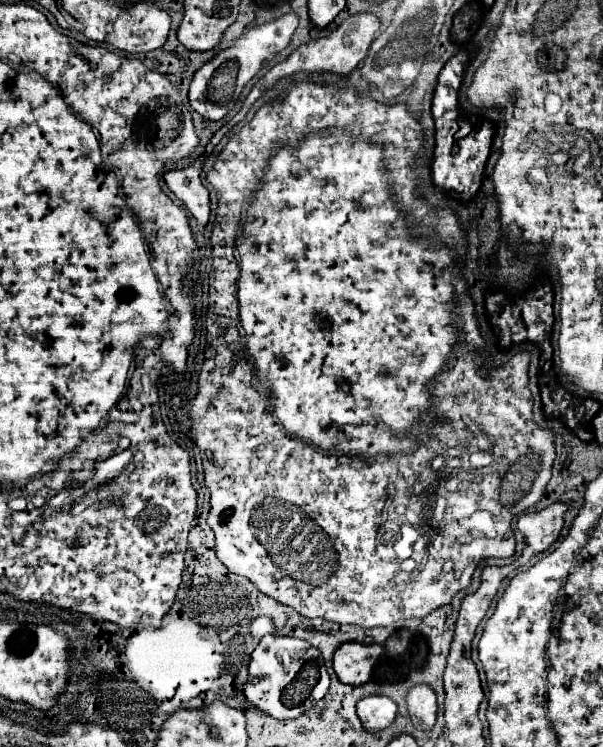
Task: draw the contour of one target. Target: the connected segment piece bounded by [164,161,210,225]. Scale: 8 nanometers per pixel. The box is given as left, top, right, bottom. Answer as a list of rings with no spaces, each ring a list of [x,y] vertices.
[[[194,161],[186,169],[164,173],[164,181],[168,189],[188,207],[194,219],[200,225],[206,225],[210,215],[210,199],[208,189],[200,181],[200,163]]]

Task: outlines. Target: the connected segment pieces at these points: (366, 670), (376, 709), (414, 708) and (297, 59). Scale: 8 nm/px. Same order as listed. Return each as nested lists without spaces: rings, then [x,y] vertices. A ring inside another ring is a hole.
[[[356,641],[342,643],[334,653],[334,671],[338,679],[348,685],[364,685],[382,651],[380,645],[364,645]]]
[[[368,695],[356,703],[356,713],[368,731],[382,731],[396,719],[396,703],[386,695]]]
[[[414,685],[406,695],[408,713],[416,729],[428,731],[436,723],[436,693],[430,685]]]
[[[356,13],[352,17],[348,17],[342,25],[338,25],[334,31],[330,31],[328,35],[320,37],[320,39],[312,39],[310,43],[304,43],[300,45],[298,49],[294,49],[290,53],[290,57],[282,63],[278,63],[276,67],[270,69],[270,73],[266,73],[256,85],[254,85],[254,91],[252,95],[248,95],[248,99],[244,101],[244,109],[250,109],[250,105],[256,101],[256,97],[260,95],[262,87],[268,87],[266,83],[268,81],[278,81],[280,77],[286,77],[286,75],[292,75],[296,71],[334,71],[338,75],[348,75],[364,57],[366,57],[366,51],[374,39],[374,33],[380,29],[380,19],[372,13]]]

